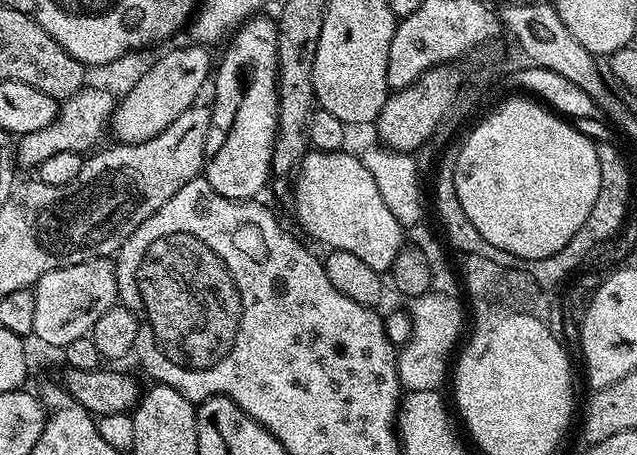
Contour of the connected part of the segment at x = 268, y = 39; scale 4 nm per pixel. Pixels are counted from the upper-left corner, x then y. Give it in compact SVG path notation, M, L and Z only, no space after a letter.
M252 17L237 27L227 40L228 48L224 56L219 56L218 66L214 71L214 82L211 84L212 103L210 102L210 125L206 129L206 145L204 146L204 170L202 177L222 197L252 201L272 175L272 155L274 141L278 129L278 93L276 78L278 77L278 33L276 19L260 19Z

